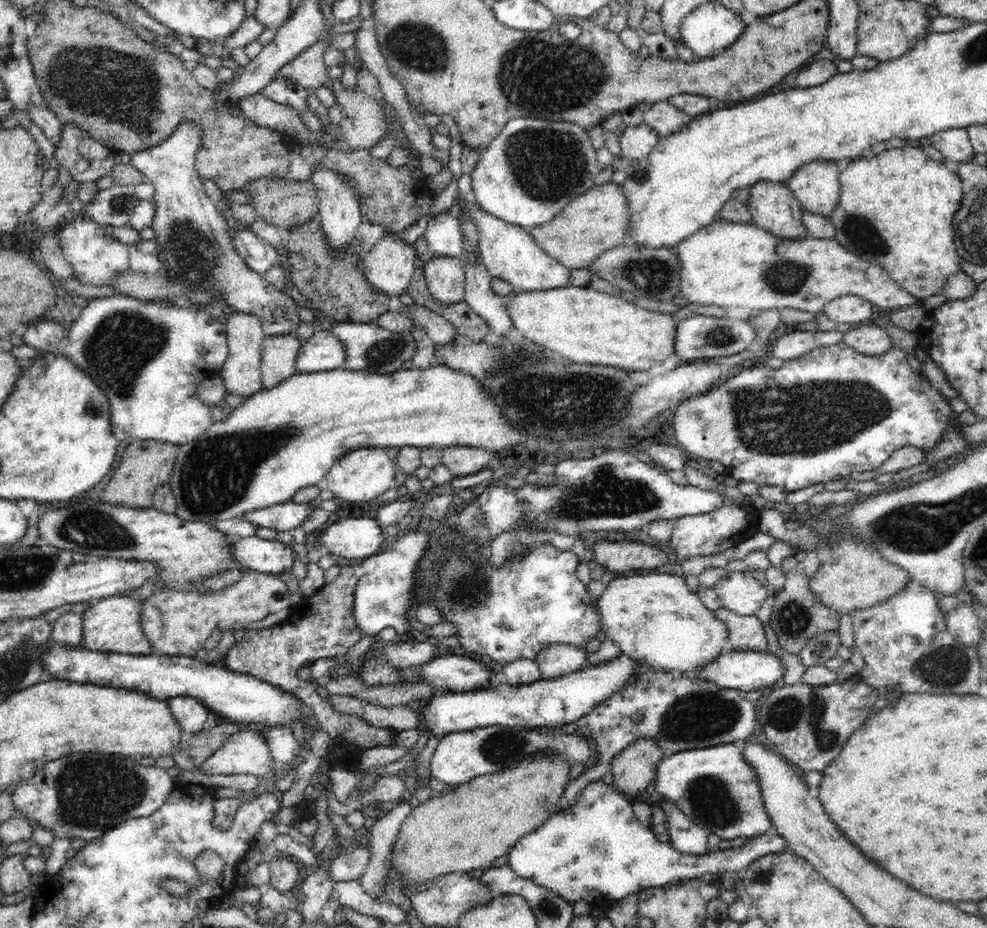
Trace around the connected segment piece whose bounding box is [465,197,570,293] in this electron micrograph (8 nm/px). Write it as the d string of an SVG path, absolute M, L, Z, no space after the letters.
M466 198L465 212L478 226L479 252L488 273L510 283L513 292L534 292L568 286L570 269L547 255L544 249L534 242L534 236L525 228L507 224L483 211L474 198Z

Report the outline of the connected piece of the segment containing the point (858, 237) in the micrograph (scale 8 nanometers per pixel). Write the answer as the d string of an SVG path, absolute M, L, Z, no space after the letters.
M921 147L885 149L870 157L858 157L841 172L839 201L829 220L835 226L833 239L860 258L876 263L917 302L927 296L942 293L950 275L960 271L955 244L954 216L961 206L965 192L958 173L948 170L944 163L932 160Z

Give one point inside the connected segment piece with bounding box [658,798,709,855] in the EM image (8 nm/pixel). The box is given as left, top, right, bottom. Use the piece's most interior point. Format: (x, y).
(687, 837)

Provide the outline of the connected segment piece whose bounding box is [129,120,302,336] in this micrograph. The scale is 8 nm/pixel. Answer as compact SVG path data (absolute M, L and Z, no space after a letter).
M184 120L174 128L174 132L166 137L160 144L147 148L145 151L135 152L130 155L130 162L136 170L143 174L143 178L149 181L155 188L152 202L154 202L155 214L152 220L154 229L153 240L159 246L157 257L162 263L162 269L172 273L172 276L184 278L185 281L197 283L199 291L207 289L224 292L224 304L231 306L234 311L256 315L260 319L266 336L280 336L295 334L298 325L302 323L298 315L298 305L295 300L283 290L275 289L264 276L250 269L244 259L238 255L234 247L234 235L231 222L218 211L210 196L204 190L201 177L195 169L195 156L200 148L202 131L192 120Z

